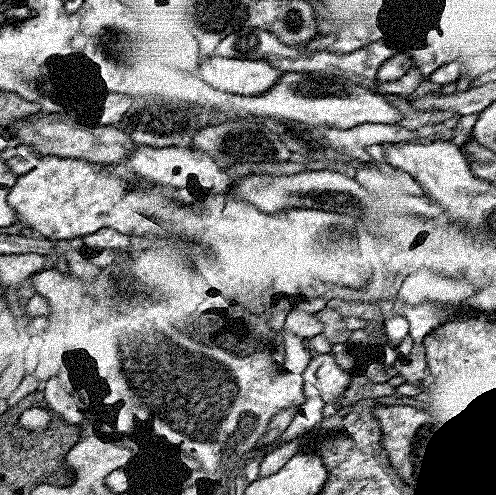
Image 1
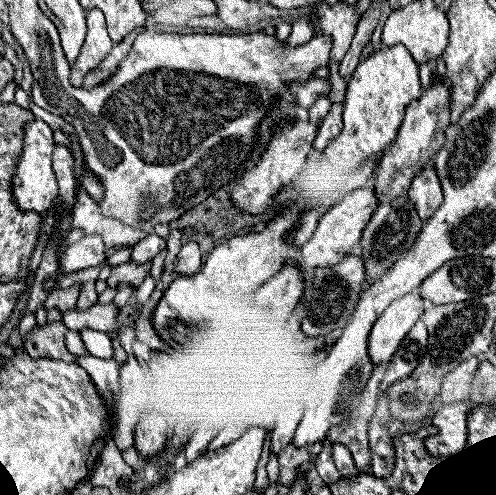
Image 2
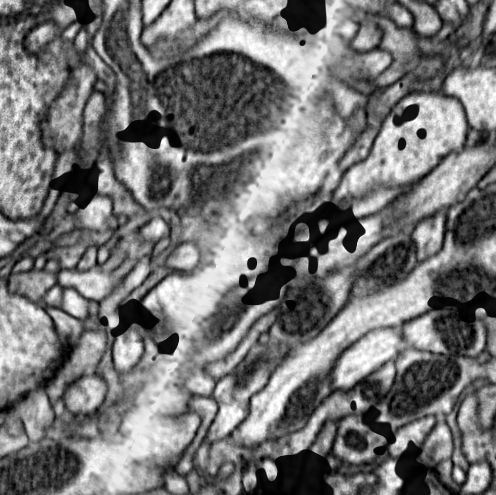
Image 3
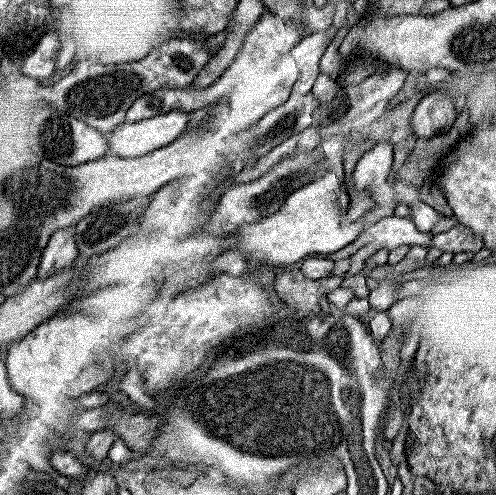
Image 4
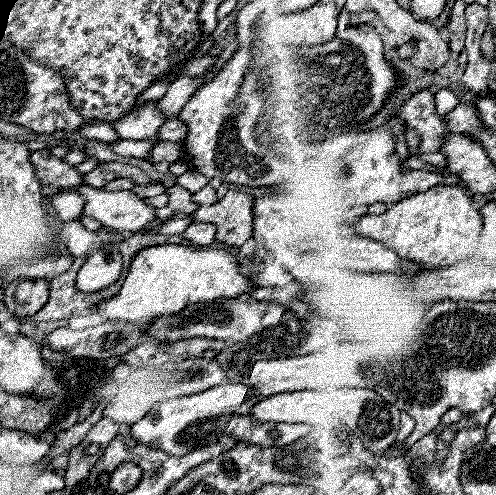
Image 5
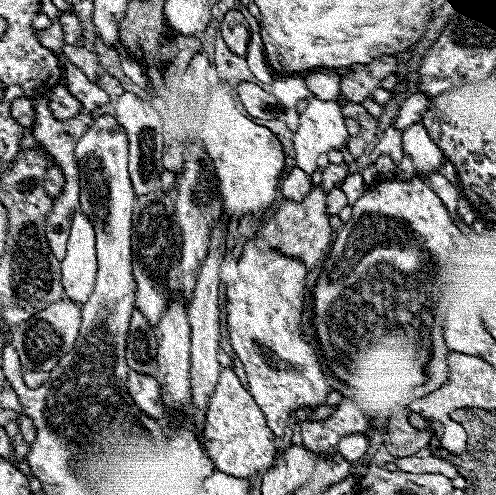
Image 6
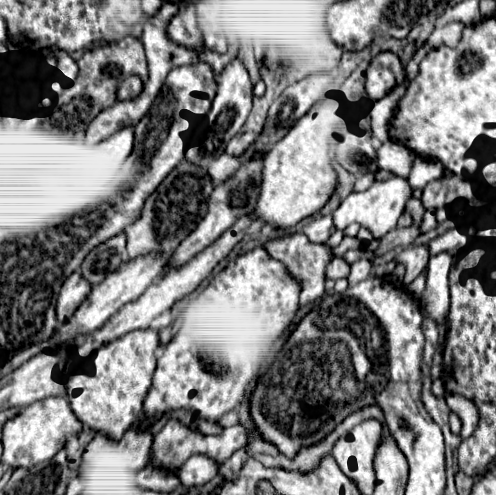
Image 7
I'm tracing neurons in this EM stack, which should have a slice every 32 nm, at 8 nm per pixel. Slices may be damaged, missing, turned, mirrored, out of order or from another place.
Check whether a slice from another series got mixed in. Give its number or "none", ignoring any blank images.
none

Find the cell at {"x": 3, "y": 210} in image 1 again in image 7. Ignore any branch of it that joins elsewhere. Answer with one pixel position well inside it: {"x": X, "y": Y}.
{"x": 36, "y": 435}

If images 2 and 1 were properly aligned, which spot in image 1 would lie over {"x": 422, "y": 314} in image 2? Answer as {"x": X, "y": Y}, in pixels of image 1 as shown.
{"x": 211, "y": 53}

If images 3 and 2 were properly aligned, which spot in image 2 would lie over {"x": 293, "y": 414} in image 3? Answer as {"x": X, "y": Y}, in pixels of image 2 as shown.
{"x": 346, "y": 396}

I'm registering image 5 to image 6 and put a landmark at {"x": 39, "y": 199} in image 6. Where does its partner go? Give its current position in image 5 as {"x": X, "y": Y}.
{"x": 243, "y": 455}

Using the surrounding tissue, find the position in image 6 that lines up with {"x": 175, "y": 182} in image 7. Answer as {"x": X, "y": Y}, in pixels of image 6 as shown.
{"x": 142, "y": 227}

